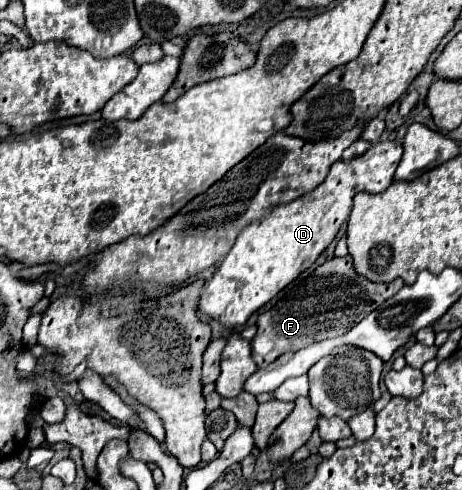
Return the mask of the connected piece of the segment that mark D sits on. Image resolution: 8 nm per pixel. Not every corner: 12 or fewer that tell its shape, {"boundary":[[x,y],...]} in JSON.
{"boundary":[[398,142],[338,160],[246,226],[198,310],[230,336],[216,392],[256,370],[236,326],[328,248],[356,192],[382,192]]}

